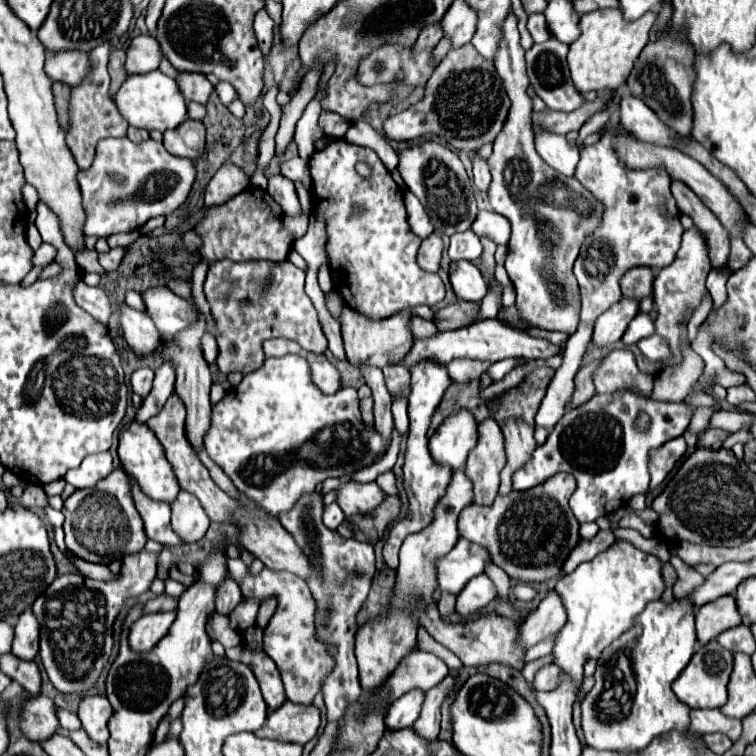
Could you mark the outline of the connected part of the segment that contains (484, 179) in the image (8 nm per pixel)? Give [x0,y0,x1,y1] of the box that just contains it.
[473,159,491,193]

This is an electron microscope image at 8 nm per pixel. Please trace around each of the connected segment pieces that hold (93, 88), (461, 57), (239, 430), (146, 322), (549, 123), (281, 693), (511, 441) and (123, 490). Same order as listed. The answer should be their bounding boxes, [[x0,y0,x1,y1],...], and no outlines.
[[67,45,127,169],[385,45,511,151],[205,355,387,517],[119,303,161,357],[531,93,611,135],[225,643,287,711],[501,417,535,495],[63,469,147,565]]

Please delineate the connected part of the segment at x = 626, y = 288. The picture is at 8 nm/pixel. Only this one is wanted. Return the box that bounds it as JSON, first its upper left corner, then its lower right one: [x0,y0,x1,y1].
[621,267,655,301]

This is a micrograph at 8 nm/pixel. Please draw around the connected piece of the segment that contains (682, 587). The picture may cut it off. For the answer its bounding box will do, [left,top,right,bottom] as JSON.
[669,553,704,598]

